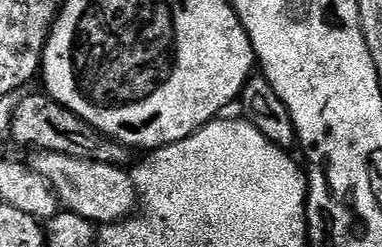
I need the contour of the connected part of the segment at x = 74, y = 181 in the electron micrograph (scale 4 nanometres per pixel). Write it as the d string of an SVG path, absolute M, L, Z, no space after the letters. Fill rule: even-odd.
M39 150L33 157L34 171L44 176L44 180L48 180L48 184L58 194L59 203L65 209L76 212L95 224L121 222L135 213L134 183L123 167L80 160L76 156L47 150Z

